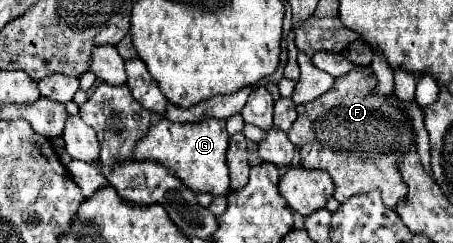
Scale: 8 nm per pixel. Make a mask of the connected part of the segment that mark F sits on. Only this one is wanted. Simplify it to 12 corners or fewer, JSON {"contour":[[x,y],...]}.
{"contour":[[357,68],[297,106],[287,136],[339,202],[407,196],[389,98]]}

